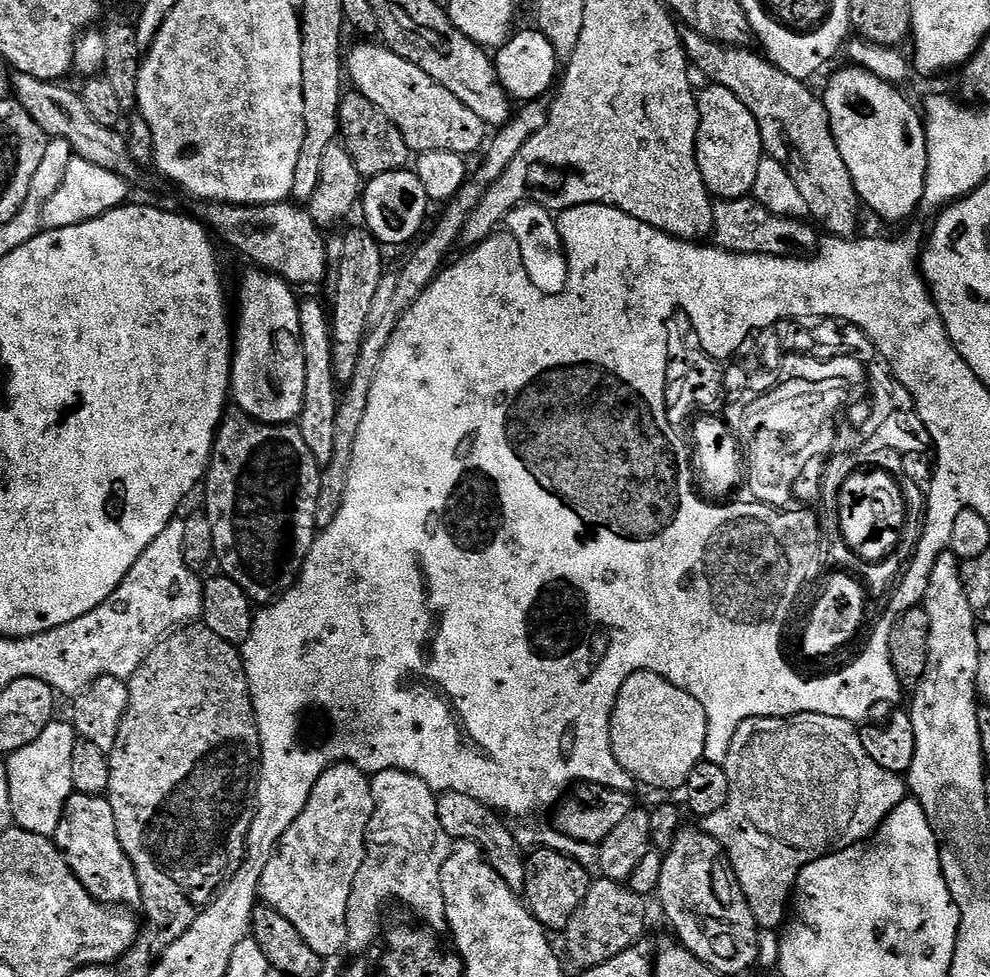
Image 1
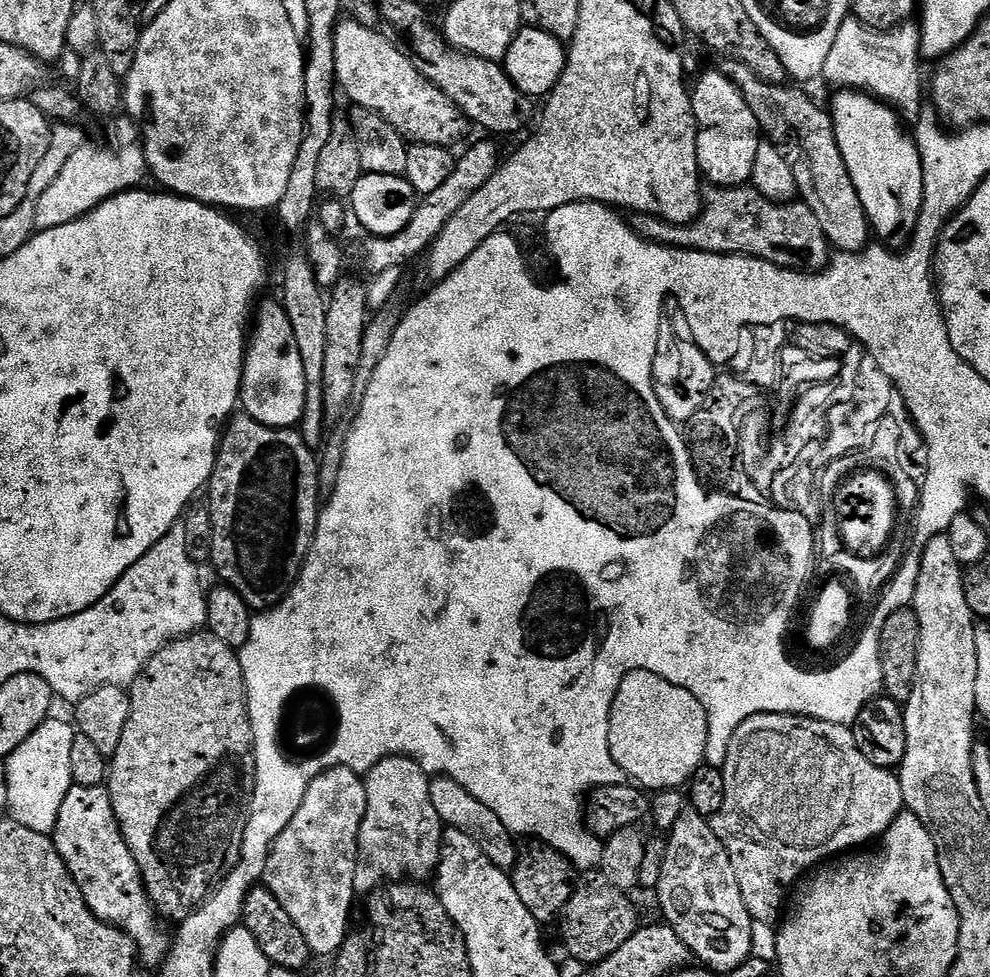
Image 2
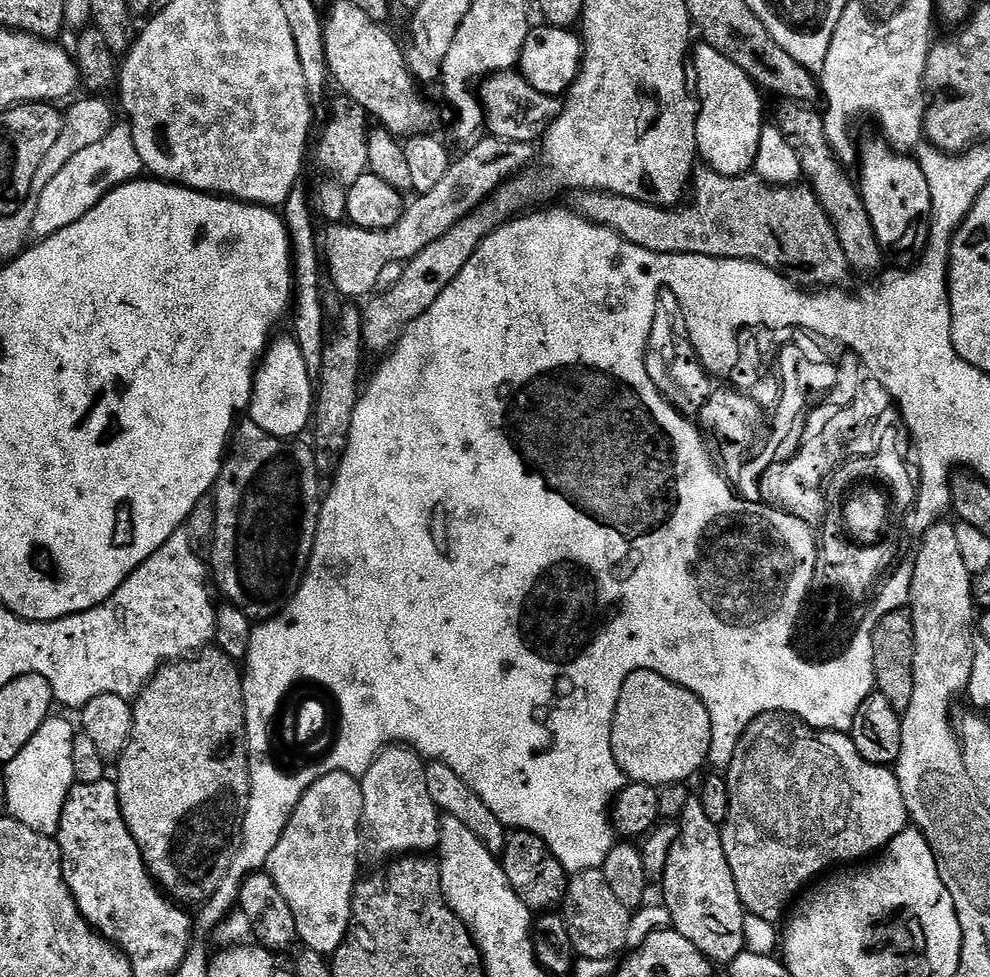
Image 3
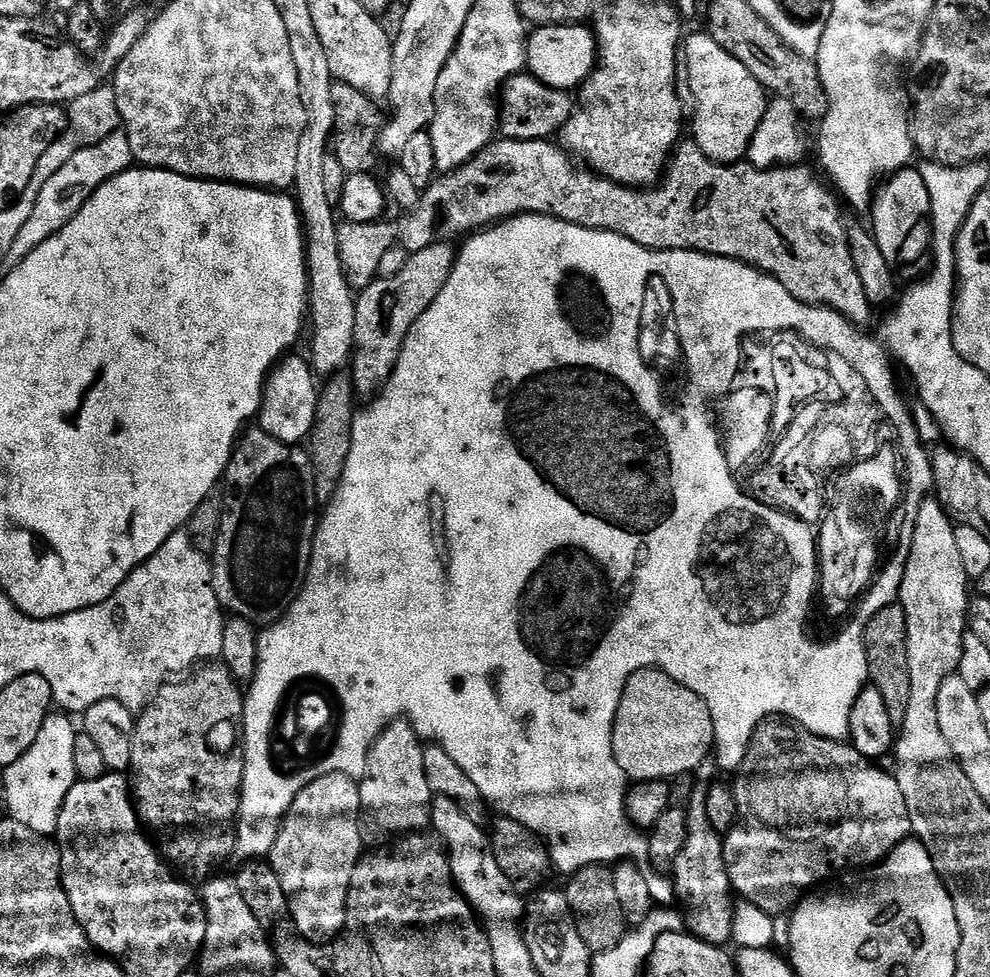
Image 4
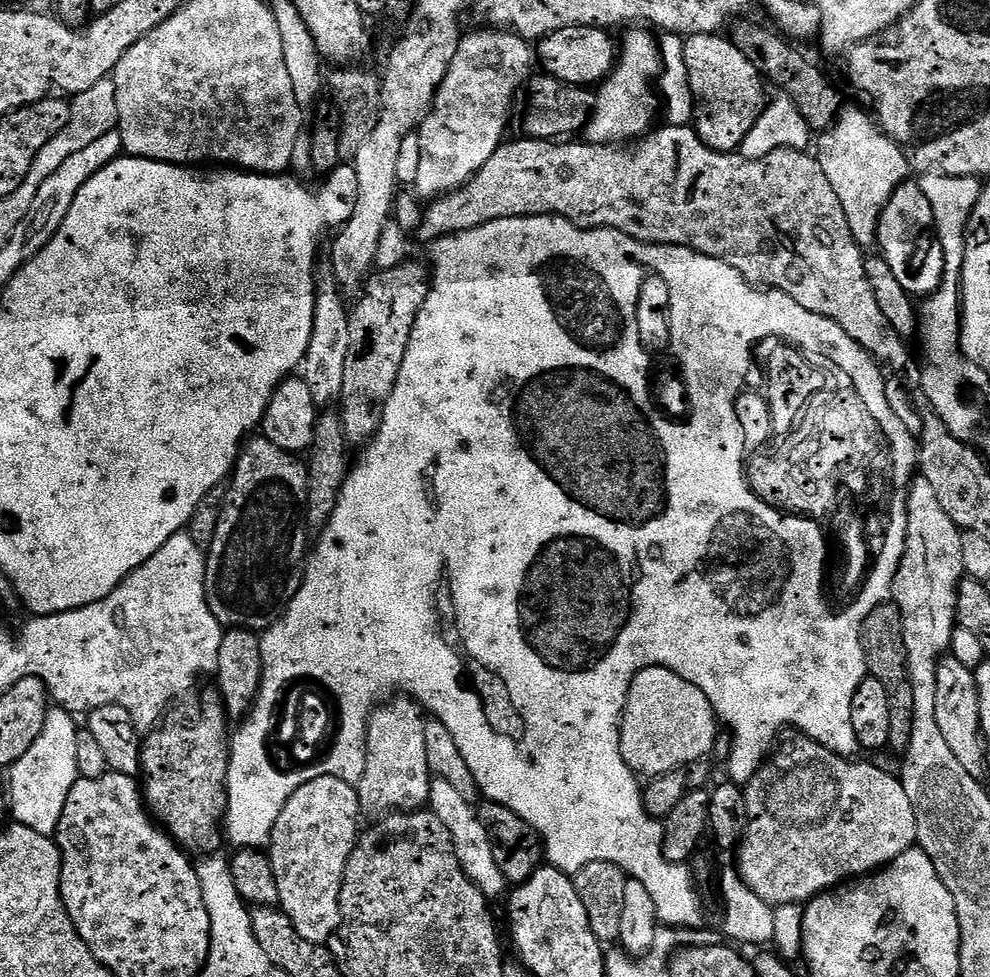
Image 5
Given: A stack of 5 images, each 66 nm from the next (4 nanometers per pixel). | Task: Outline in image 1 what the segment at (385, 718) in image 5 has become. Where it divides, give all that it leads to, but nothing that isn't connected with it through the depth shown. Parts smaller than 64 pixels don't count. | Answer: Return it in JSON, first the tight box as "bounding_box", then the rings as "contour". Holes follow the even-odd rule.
{"bounding_box":[346,770,454,954],"contour":[[[382,770],[371,777],[374,814],[366,830],[364,861],[354,874],[354,886],[350,886],[350,902],[346,902],[347,951],[363,954],[377,943],[381,935],[380,911],[393,900],[404,908],[409,908],[425,925],[441,923],[446,914],[446,902],[442,898],[442,866],[452,852],[454,841],[442,830],[438,822],[437,793],[426,782],[402,770]]]}

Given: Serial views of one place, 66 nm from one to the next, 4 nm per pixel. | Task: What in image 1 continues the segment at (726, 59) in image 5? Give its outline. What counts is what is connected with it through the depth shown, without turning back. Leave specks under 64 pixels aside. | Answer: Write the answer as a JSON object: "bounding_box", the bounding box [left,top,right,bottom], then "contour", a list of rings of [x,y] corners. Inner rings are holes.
{"bounding_box":[696,83,766,200],"contour":[[[709,83],[707,87],[704,93],[699,93],[696,101],[700,111],[700,125],[696,135],[698,170],[713,197],[720,200],[742,200],[751,193],[754,178],[758,175],[758,162],[766,156],[762,134],[758,130],[758,122],[754,122],[754,114],[750,114],[750,110],[746,110],[746,106],[742,106],[742,102],[738,102],[738,98],[730,94],[730,90],[713,83]]]}

